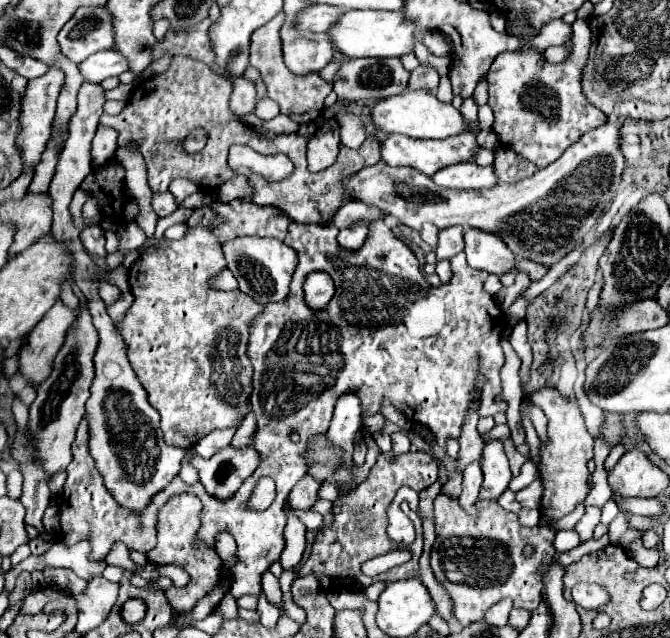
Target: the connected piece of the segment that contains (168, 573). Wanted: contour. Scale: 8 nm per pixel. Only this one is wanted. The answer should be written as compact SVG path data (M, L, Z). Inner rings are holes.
M166 565L166 566L156 566L156 571L160 576L169 577L174 586L185 587L190 584L190 576L186 574L186 571L178 566Z

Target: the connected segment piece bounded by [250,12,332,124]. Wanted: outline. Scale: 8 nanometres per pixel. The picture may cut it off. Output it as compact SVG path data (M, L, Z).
M284 12L276 14L276 18L268 24L264 24L256 34L252 34L252 46L250 46L250 66L260 70L262 80L266 82L268 96L280 104L282 114L286 114L296 124L308 124L318 118L318 114L324 110L324 98L332 92L332 86L324 82L318 74L308 74L308 78L300 78L292 74L282 58L282 40L280 40L280 28L284 24Z

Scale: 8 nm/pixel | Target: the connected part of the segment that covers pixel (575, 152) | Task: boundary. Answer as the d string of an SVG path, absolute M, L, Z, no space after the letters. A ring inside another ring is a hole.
M610 120L586 132L556 162L516 184L498 182L494 188L484 190L440 190L418 170L392 168L380 160L378 164L344 178L344 188L350 198L376 206L386 216L396 216L416 232L422 230L424 222L430 222L440 230L456 224L484 230L500 236L516 256L548 268L584 242L584 236L616 194L622 182L622 170L620 120Z

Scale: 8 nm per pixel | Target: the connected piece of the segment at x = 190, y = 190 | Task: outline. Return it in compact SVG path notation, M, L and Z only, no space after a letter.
M176 180L176 182L170 184L168 190L172 192L176 204L180 204L186 196L190 196L190 194L194 194L194 192L200 192L200 188L198 188L194 182L188 182L188 180Z

